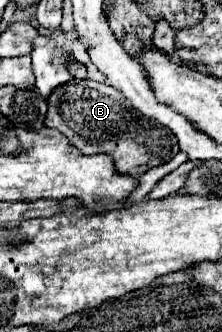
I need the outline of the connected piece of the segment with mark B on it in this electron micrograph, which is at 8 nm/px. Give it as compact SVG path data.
M90 80L68 82L48 96L46 126L62 132L66 138L70 138L72 146L84 154L110 154L116 162L116 168L122 174L132 176L170 162L180 150L176 136L166 126L144 118L144 114L138 114L134 108L130 108L122 94L112 90L112 86Z

